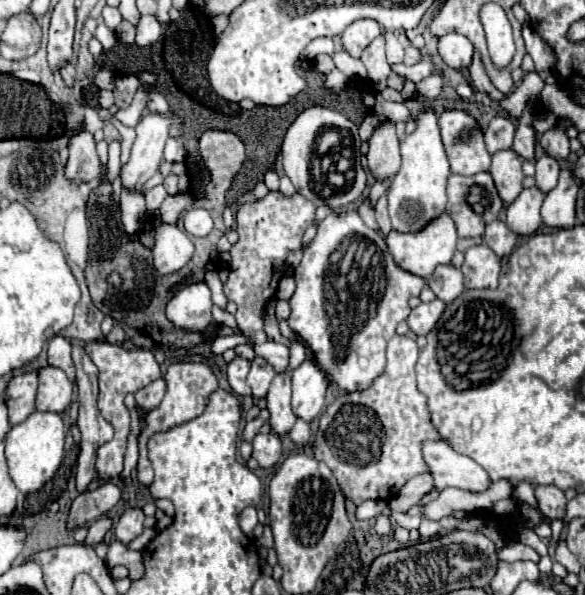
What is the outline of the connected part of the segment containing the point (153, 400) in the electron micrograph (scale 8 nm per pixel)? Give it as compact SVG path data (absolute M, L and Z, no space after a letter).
M161 376L161 378L153 380L153 384L149 384L147 388L143 388L143 390L139 390L135 394L135 400L137 400L139 408L141 408L141 414L155 408L155 406L159 406L159 402L165 396L165 388L167 388L167 384L165 384L165 378Z

